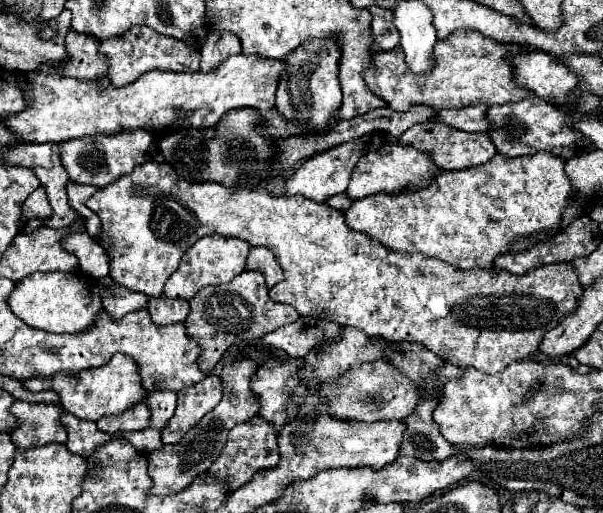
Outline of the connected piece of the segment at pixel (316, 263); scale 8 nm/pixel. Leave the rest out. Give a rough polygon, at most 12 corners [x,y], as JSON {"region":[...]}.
{"region":[[176,179],[88,207],[160,297],[200,237],[274,253],[300,315],[492,375],[574,311],[572,265],[462,271],[304,195]]}

